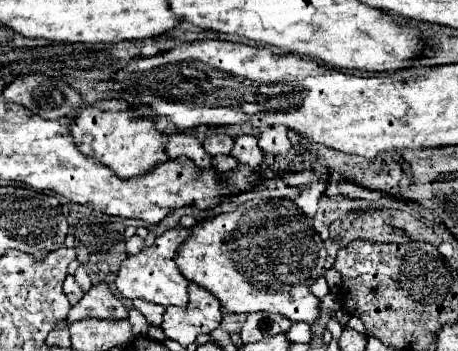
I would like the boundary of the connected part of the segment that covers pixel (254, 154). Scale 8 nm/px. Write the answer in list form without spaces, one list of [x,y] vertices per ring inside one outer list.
[[[250,134],[238,136],[238,138],[234,140],[234,148],[232,148],[230,156],[234,156],[240,164],[250,166],[252,170],[256,170],[256,168],[262,164],[262,160],[264,160],[264,154],[262,154],[262,150],[258,148],[256,138],[250,136]]]

